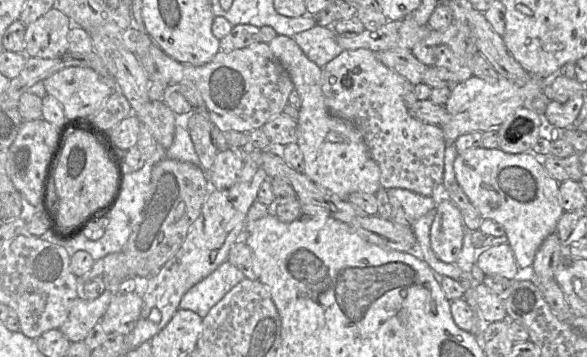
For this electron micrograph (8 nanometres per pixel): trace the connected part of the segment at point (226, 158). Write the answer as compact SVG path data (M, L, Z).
M229 148L216 155L208 173L209 182L216 190L229 189L237 182L245 163L239 150L242 149Z

